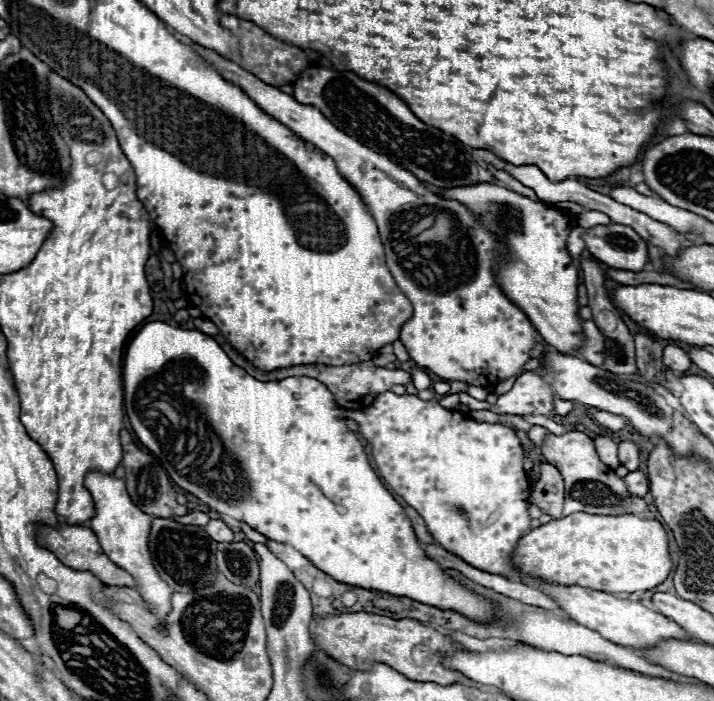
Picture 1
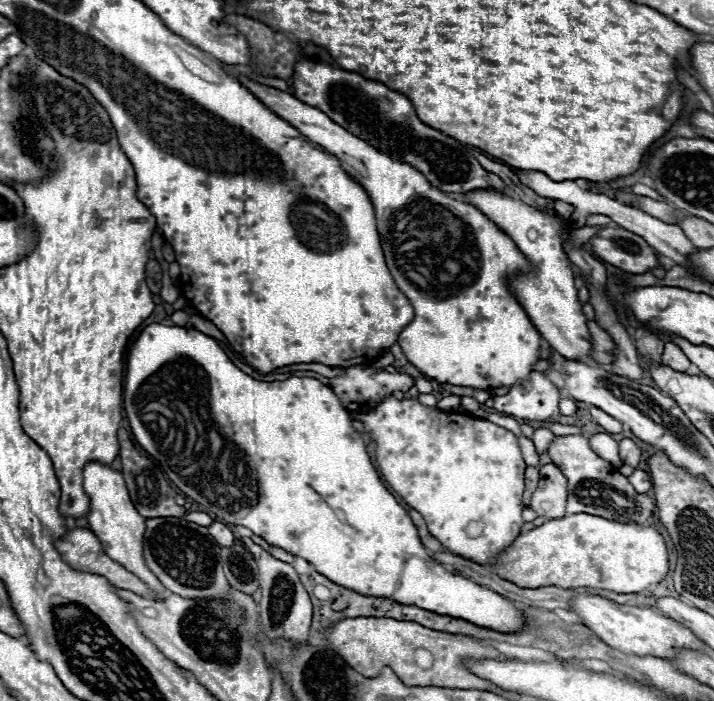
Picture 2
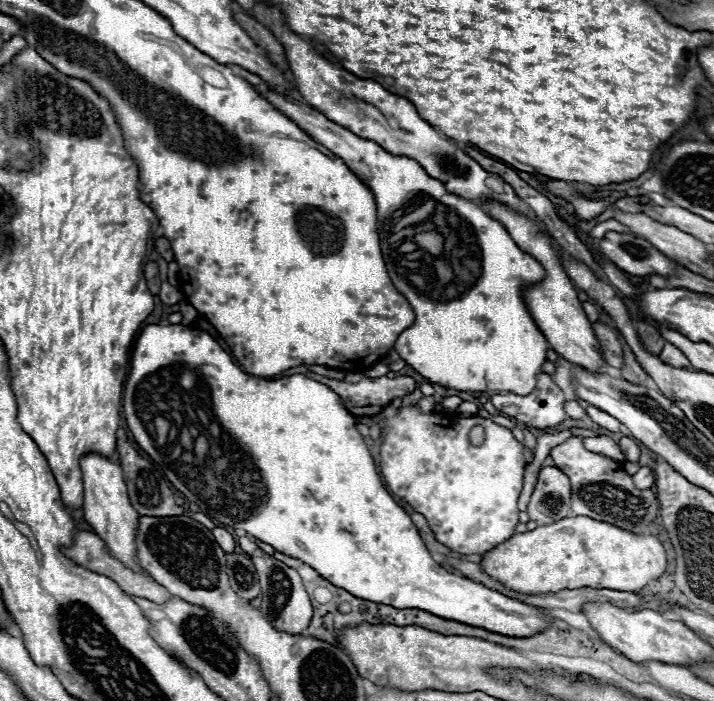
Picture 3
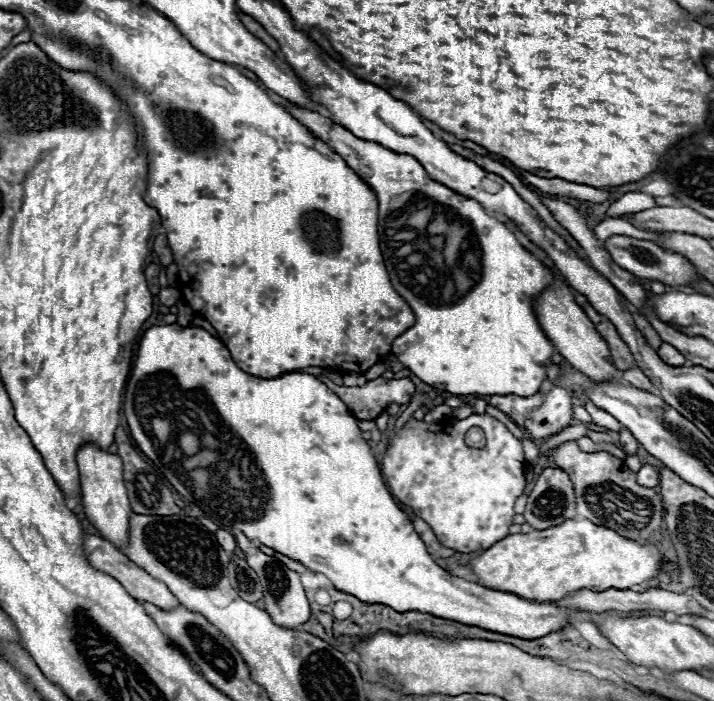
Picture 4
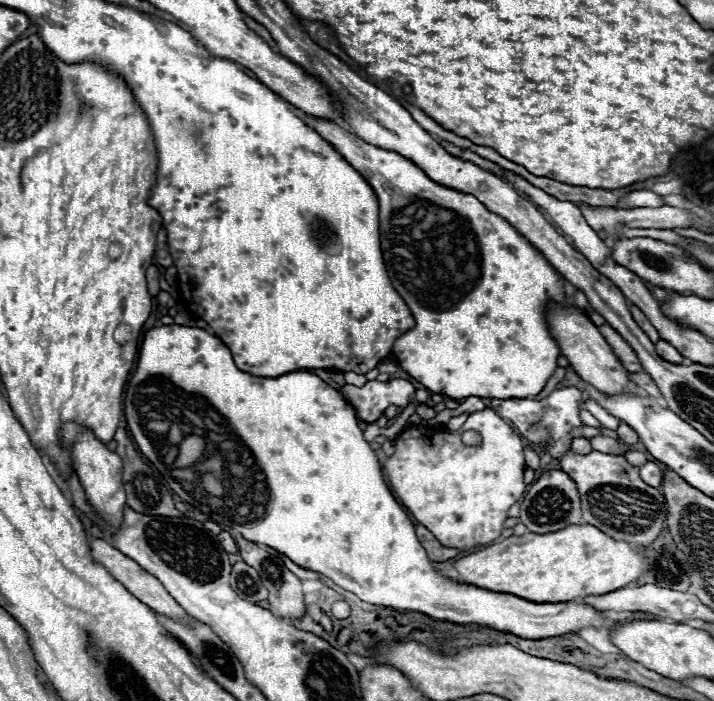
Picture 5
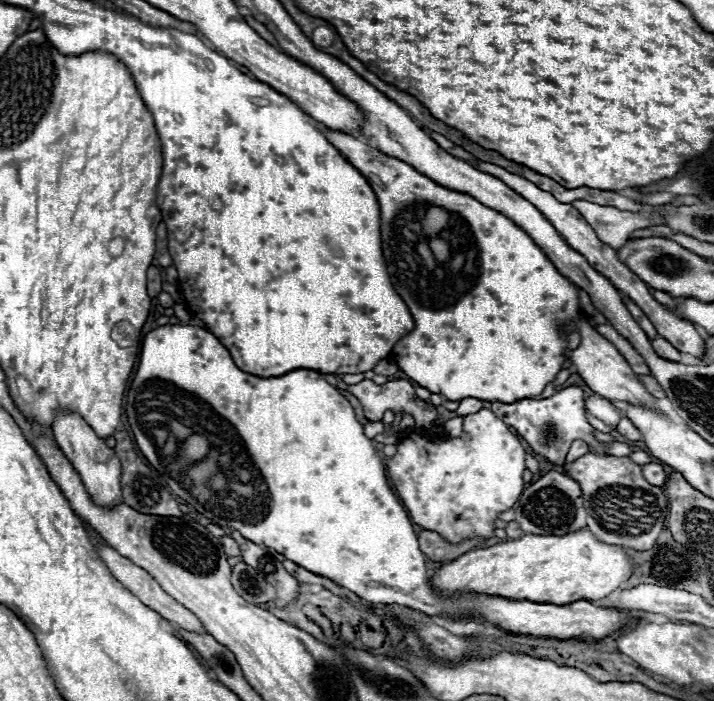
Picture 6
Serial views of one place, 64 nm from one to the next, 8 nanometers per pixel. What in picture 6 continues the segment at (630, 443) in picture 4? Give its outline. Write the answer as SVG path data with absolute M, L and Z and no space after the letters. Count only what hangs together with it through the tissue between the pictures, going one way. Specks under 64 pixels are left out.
M622 418L622 420L618 422L618 428L616 428L616 430L618 430L618 434L620 434L620 436L628 438L630 442L636 442L636 440L642 440L640 432L638 432L638 430L634 428L634 424L632 424L630 420L624 420L624 418Z

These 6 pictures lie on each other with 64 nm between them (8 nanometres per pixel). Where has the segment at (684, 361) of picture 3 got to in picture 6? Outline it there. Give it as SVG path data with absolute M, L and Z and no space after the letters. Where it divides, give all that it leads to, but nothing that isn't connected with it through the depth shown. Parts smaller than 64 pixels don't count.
M664 338L652 340L652 346L654 346L654 350L656 350L656 354L658 354L660 358L670 360L670 362L680 362L680 356L682 356L682 354L680 354L672 344L668 344Z

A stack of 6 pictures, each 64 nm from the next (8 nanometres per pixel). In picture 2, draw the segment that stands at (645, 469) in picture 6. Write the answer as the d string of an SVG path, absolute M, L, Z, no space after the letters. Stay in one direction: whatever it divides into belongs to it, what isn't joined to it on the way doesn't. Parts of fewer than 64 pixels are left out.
M634 470L630 476L628 476L628 480L630 480L630 484L634 486L634 490L636 492L640 492L640 494L646 494L648 490L650 490L650 476L648 476L648 472L644 472L644 470Z

